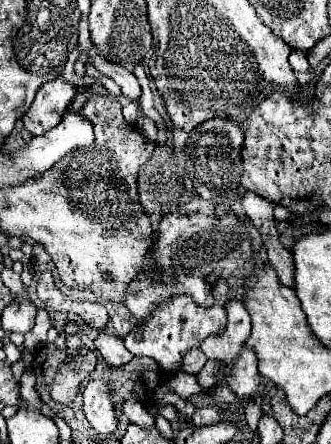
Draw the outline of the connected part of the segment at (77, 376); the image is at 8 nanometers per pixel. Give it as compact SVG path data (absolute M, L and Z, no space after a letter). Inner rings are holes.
M78 335L66 336L66 342L71 357L59 367L51 387L51 397L59 403L69 403L75 399L79 387L89 379L99 362L97 355L85 347L83 339ZM77 353L81 355L79 359L75 359Z

